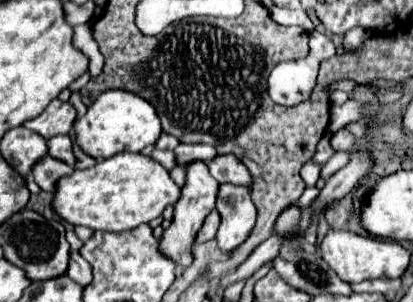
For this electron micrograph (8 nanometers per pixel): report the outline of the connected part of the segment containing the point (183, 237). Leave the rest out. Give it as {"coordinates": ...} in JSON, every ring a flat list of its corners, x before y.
{"coordinates":[[193,161,187,169,187,181,183,185,183,193,181,193,181,201,177,201,175,205,175,213,173,213,173,221,171,225,163,231,161,235,161,245,159,251,171,259,175,265,181,267,189,267,193,263,193,245,197,239,199,229,203,227,205,217,209,215,209,211,215,207,215,197,217,197,217,181,211,177,207,165,203,161]]}

